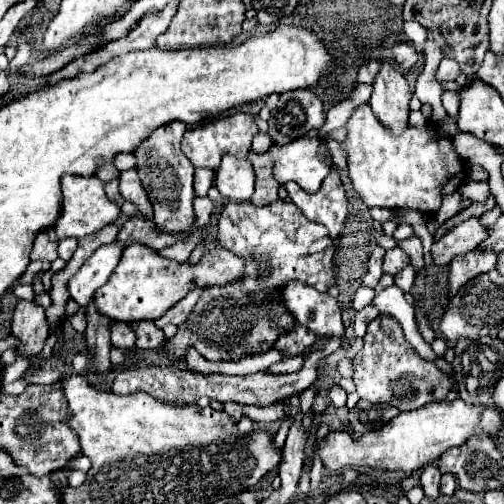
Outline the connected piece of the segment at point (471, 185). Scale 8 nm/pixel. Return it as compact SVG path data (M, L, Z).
M465 179L463 185L457 189L465 199L471 199L475 203L485 203L489 199L489 185L487 181L473 181L473 179Z

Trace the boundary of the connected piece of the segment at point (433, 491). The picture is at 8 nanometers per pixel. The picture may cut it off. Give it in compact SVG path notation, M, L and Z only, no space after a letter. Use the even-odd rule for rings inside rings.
M435 465L423 467L423 471L421 471L421 487L423 487L427 499L437 499L439 497L439 481L441 481L441 471Z

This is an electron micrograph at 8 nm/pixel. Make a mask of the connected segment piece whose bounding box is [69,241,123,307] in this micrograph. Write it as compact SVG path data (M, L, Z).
M117 241L101 245L71 279L69 293L81 307L85 307L93 299L93 293L109 279L109 275L113 273L121 259L121 253L123 245L119 245Z

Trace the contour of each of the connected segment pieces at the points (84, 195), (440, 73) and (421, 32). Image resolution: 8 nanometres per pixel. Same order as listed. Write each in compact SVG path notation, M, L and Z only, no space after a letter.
M63 175L61 177L61 189L63 189L63 209L61 215L55 223L55 233L59 239L71 237L71 235L93 235L99 229L103 229L105 225L111 225L121 209L119 205L115 205L113 201L107 199L105 191L103 191L103 181L93 177L81 177L81 175Z
M445 57L445 59L441 61L441 65L439 65L437 73L435 73L435 79L437 79L439 83L445 83L445 81L455 81L459 73L461 73L459 65L457 65L455 61L451 61L451 59L447 59L447 57Z
M405 21L403 31L405 31L405 35L409 37L409 41L413 43L413 47L421 53L421 51L425 49L425 35L427 35L427 29L421 27L421 25L415 23L415 21Z

